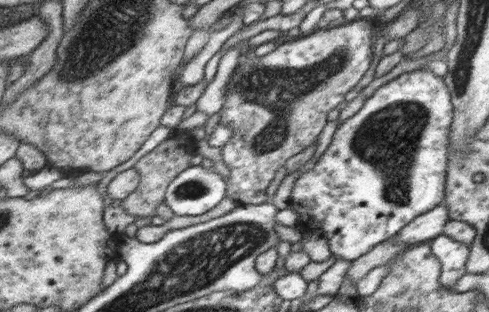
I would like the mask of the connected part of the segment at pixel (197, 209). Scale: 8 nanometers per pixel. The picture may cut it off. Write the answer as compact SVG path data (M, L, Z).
M186 168L169 185L165 204L179 216L201 216L225 200L228 181L213 168Z

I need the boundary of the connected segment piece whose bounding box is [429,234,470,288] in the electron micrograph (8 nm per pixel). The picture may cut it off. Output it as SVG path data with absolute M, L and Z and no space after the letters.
M443 234L430 239L429 243L431 244L432 256L441 261L440 280L442 285L446 288L454 286L458 278L466 273L464 266L470 246L455 242Z

